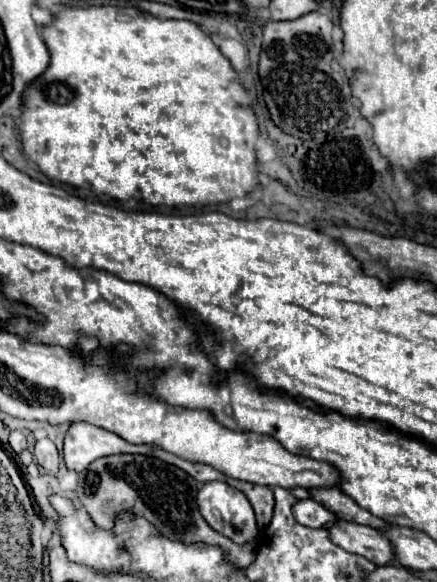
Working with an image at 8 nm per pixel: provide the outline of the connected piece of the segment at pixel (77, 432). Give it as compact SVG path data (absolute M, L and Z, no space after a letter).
M87 422L71 424L63 446L65 466L75 472L83 472L97 458L123 454L123 452L141 454L141 446L129 444L121 436Z

